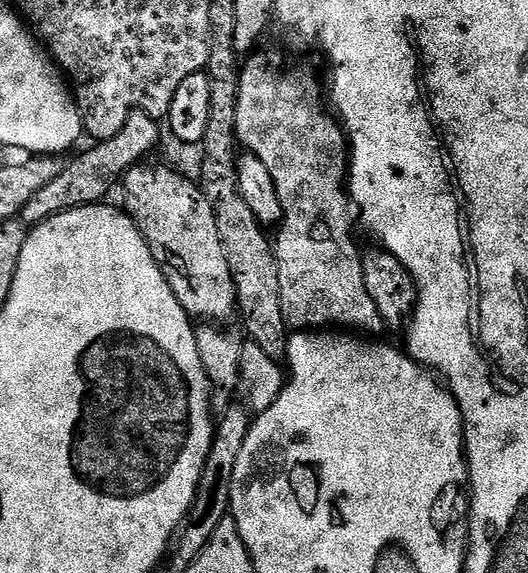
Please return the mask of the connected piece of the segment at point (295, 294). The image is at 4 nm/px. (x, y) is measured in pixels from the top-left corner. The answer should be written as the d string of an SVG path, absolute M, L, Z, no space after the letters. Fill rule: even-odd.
M249 54L248 64L240 67L236 142L247 154L258 157L258 161L270 169L270 177L274 177L278 197L282 201L284 217L274 246L276 258L280 260L278 281L282 285L284 321L296 331L355 329L357 332L365 331L360 333L368 337L379 336L376 334L383 332L385 325L370 293L366 293L362 251L356 248L356 239L352 236L354 208L346 190L350 162L348 137L337 116L326 106L325 96L324 99L320 96L320 83L314 72L304 67L280 67L278 60L260 54Z

